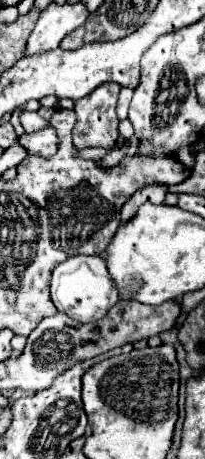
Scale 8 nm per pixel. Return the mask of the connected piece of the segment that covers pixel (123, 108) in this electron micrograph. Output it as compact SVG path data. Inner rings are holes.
M122 87L122 91L120 91L120 97L118 97L118 109L116 109L120 119L126 119L126 117L128 117L128 107L130 107L132 93L134 93L134 89L130 89L130 87Z

